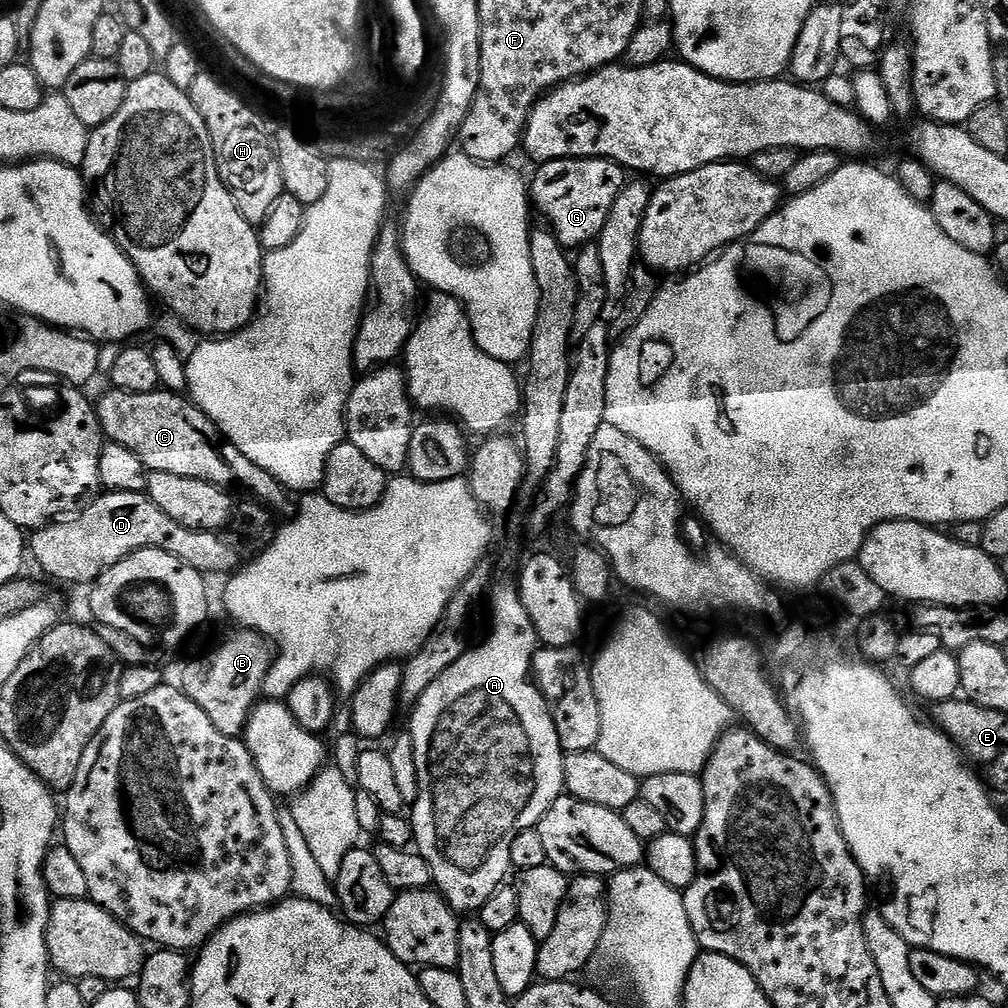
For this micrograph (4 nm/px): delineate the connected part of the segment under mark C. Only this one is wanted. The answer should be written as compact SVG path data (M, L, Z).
M108 390L100 401L95 401L94 407L100 420L100 431L105 437L111 443L126 446L126 450L134 450L149 472L198 478L225 490L241 488L252 495L249 497L255 503L263 504L273 513L281 514L287 510L288 489L280 485L278 478L266 474L262 466L250 462L250 458L246 458L238 446L231 444L216 429L216 423L187 395L167 390L146 394Z

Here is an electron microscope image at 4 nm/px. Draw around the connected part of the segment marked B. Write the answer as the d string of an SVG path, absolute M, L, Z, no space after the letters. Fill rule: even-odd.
M251 630L236 631L240 632L234 633L209 658L208 664L204 660L190 661L185 666L184 673L180 676L178 687L181 692L186 694L186 698L198 702L198 706L202 706L202 710L206 710L206 715L210 717L210 722L214 722L214 726L218 726L218 730L222 730L222 734L239 737L243 733L244 727L248 725L248 716L252 713L252 709L256 707L258 701L261 699L264 679L272 668L274 652L270 647L269 641L265 640L260 633Z

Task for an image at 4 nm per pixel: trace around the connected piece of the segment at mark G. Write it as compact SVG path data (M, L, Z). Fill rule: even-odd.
M585 158L583 160L551 160L540 165L537 177L530 184L530 200L545 216L547 227L565 249L588 246L599 237L602 226L626 183L625 169L613 160Z

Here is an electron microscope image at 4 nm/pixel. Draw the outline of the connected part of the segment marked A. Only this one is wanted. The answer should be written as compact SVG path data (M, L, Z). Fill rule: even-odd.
M493 583L490 588L490 597L492 596L492 629L488 632L488 637L481 642L480 645L469 647L462 658L458 658L458 662L454 662L454 666L450 666L450 670L446 670L446 674L442 674L442 678L438 678L438 682L433 682L425 692L420 695L420 701L411 709L412 712L412 727L410 733L413 738L414 746L414 762L417 763L417 798L415 803L410 808L410 819L412 822L412 835L414 837L415 851L420 853L422 858L426 858L426 862L432 871L432 883L443 896L446 903L452 907L453 912L457 914L476 914L479 913L482 906L486 906L486 898L490 898L490 894L494 894L494 890L498 890L500 885L509 879L508 872L513 871L512 863L510 862L510 846L514 842L517 832L524 832L528 828L536 828L539 825L540 819L546 814L546 810L550 810L550 806L559 796L565 795L564 791L564 758L565 750L558 742L558 730L552 721L552 714L548 706L548 701L540 695L539 691L534 687L532 676L532 658L538 651L538 637L534 630L534 622L530 622L530 614L526 614L526 606L522 606L522 598L520 597L520 589L515 583L512 584L496 584Z

